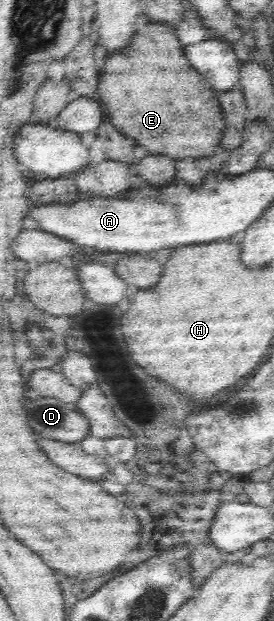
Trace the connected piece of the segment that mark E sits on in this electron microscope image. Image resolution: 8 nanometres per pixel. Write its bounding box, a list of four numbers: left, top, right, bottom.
[98,21,225,186]

